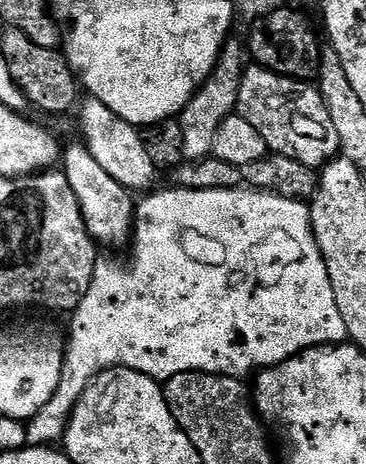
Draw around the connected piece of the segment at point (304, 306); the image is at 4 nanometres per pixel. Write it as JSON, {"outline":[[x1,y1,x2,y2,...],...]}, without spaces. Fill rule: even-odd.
{"outline":[[173,187,168,190,154,190,142,198,146,198,142,203,140,200,136,204,135,222,131,232,133,256,129,259,129,268,125,268,121,263,98,262,83,301,71,315,73,324,69,327,69,335,67,331,65,360,63,373,59,377,59,385,51,401,47,401,47,405,43,405,43,409,39,409,39,413,35,413,35,417,25,423,26,444,35,447,60,444,65,438,65,427,69,424,69,416,73,414,82,393,88,389,94,377,102,371,111,370,112,367,126,367,158,381,164,381,188,371,202,371,208,375,246,377,245,375,252,376,262,369,278,367,279,364,286,363,293,355,298,355,308,347,341,345,348,340,347,325,343,325,343,317,339,317,339,305,335,305,335,289,331,289,331,277,327,277,327,265,317,247,317,239,313,235,313,222,309,219,309,207,304,202,272,195,269,191,252,189,240,191,199,189,196,191]]}

